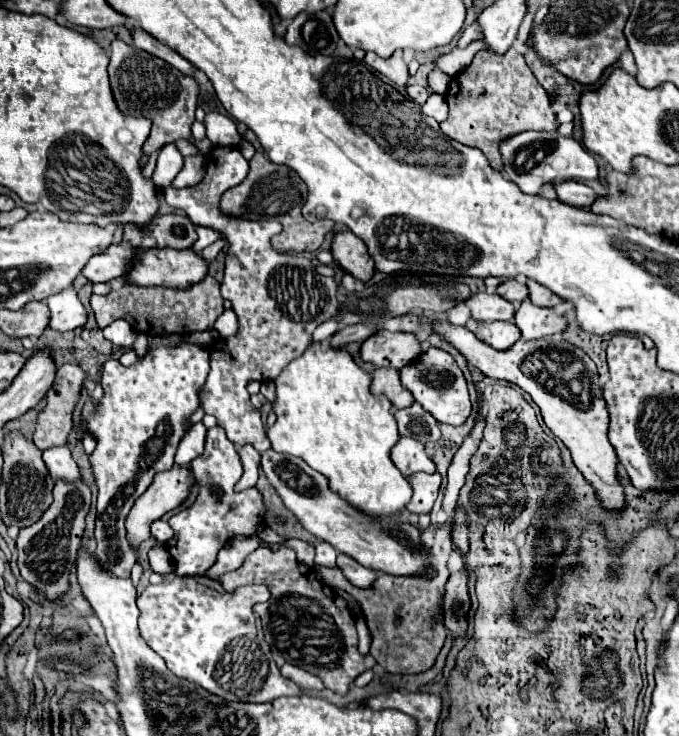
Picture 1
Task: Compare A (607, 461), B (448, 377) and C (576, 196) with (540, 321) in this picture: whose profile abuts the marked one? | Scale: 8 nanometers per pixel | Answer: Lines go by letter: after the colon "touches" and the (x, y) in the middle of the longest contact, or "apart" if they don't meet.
A: touches (535, 338)
B: apart
C: apart

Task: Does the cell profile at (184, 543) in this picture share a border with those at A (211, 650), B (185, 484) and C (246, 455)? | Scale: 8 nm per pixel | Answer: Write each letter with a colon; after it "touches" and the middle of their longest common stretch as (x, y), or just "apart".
A: touches (189, 575)
B: touches (192, 473)
C: touches (241, 475)

